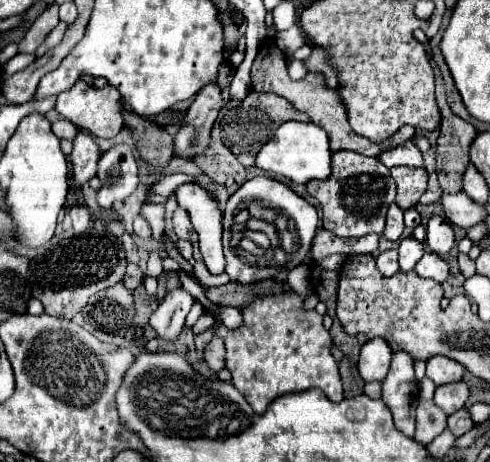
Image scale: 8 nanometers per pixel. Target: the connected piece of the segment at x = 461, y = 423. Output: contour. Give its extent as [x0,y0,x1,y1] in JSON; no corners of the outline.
[447,408,473,438]

